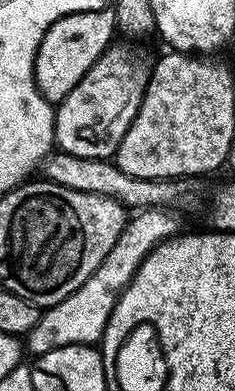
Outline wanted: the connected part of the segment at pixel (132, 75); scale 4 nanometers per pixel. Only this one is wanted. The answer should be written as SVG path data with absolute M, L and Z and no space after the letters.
M120 40L106 47L94 68L90 68L90 72L86 72L86 76L82 76L82 80L78 80L78 84L74 84L74 88L70 88L68 95L55 107L55 145L63 153L106 159L115 155L122 144L122 136L126 136L136 119L148 80L152 77L150 58L148 62L147 56L132 46L135 45Z

